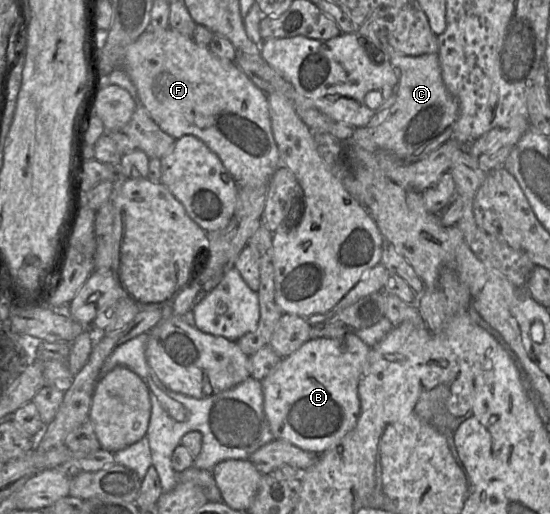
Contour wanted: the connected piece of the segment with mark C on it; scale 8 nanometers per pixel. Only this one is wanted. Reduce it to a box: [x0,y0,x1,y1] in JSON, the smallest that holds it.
[351,53,458,162]

